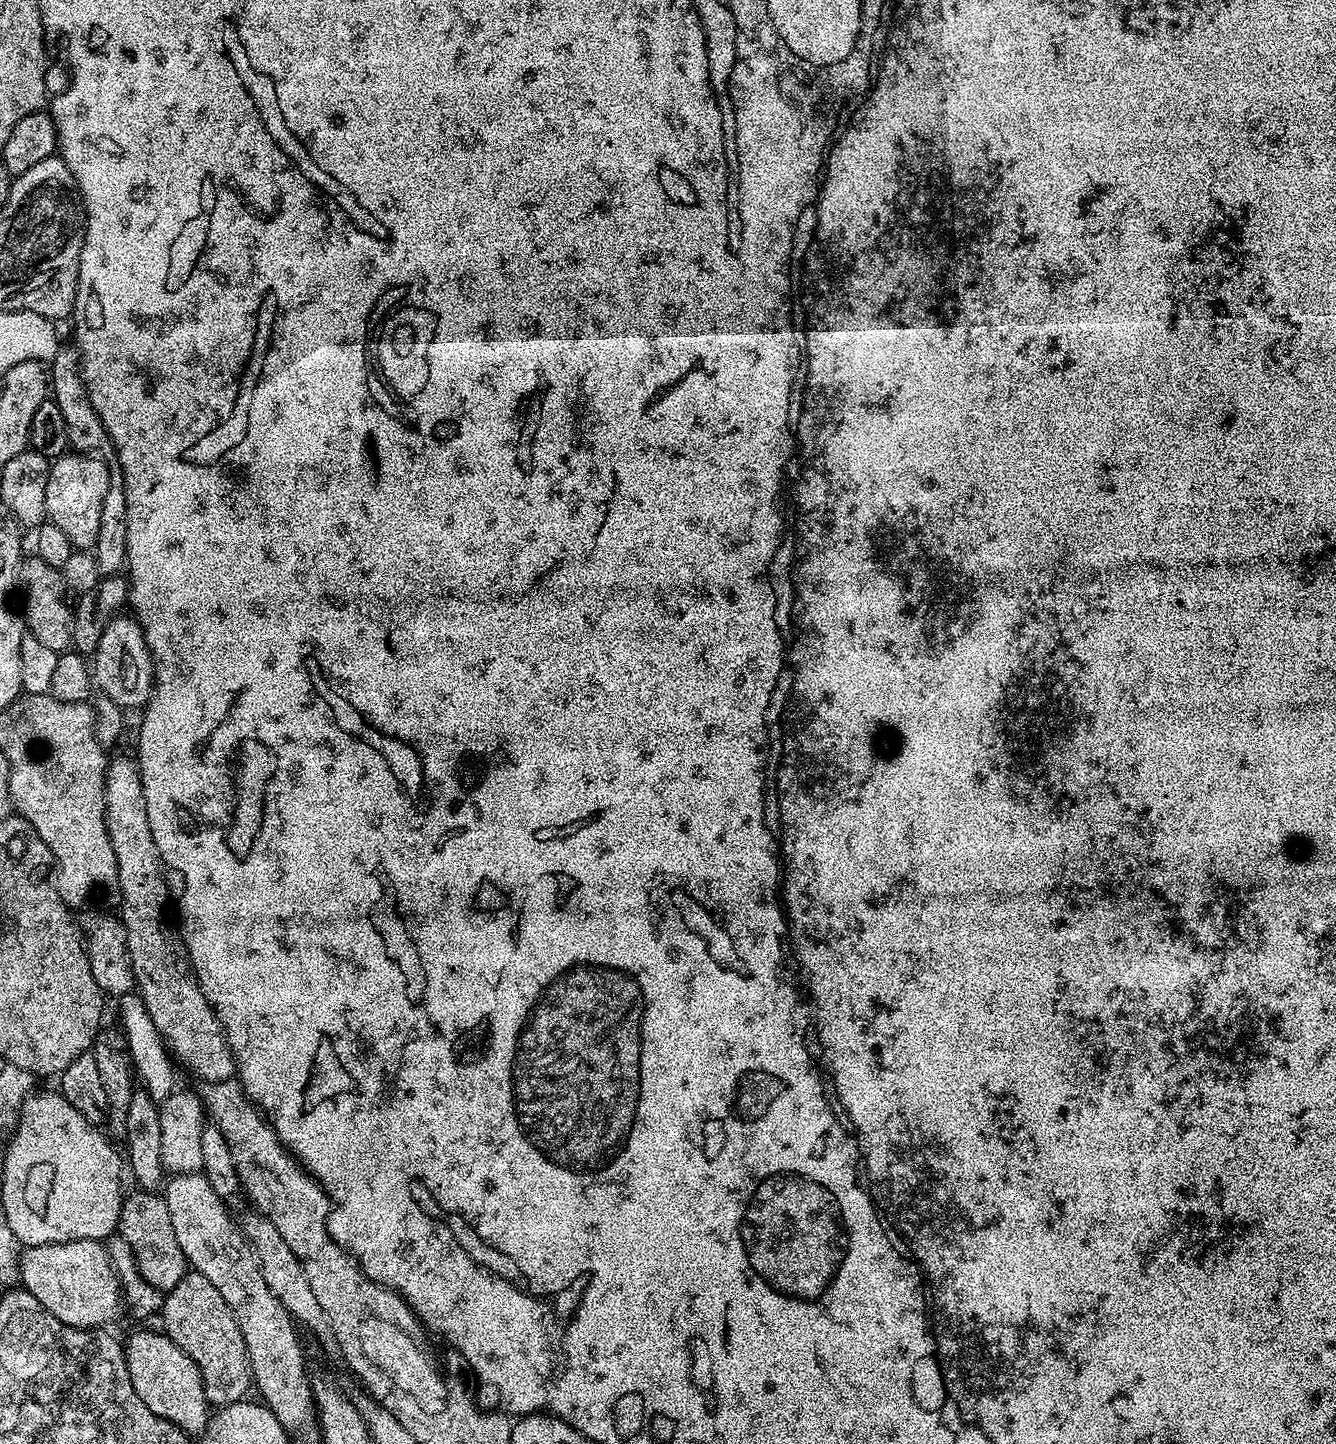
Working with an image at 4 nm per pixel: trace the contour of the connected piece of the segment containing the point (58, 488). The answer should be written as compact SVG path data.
M65 454L51 461L46 478L46 520L66 533L73 549L95 548L98 526L102 523L102 498L106 498L107 485L106 466L92 456Z

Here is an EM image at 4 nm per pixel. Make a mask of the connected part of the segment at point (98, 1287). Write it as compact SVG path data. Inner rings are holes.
M71 1240L57 1244L25 1247L20 1253L19 1281L25 1292L34 1294L38 1302L58 1322L75 1328L103 1329L122 1312L120 1278L110 1262L107 1247L99 1240Z

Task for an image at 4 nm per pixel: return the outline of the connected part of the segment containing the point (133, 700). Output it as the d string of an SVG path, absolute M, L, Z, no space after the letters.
M127 615L115 616L106 626L106 630L102 630L96 653L90 658L90 667L99 695L110 698L122 710L140 710L152 699L154 665L144 631L140 629L136 619Z

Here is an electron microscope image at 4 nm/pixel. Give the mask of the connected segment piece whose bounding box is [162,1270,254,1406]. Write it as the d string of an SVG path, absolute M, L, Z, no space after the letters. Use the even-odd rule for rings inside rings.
M188 1271L182 1282L178 1282L174 1290L166 1293L163 1316L163 1331L183 1352L194 1358L202 1374L209 1405L236 1404L249 1395L254 1381L242 1330L234 1318L232 1308L222 1302L222 1294L214 1290L207 1278L202 1278L202 1274L197 1272Z

